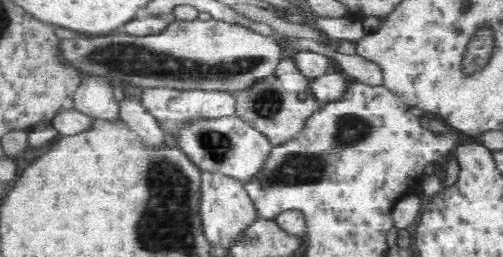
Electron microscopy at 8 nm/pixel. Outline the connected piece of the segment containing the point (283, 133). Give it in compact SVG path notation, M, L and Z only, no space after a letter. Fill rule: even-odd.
M287 55L281 60L277 71L252 88L235 94L236 116L264 133L275 146L291 141L305 125L308 117L317 113L324 104L313 93L313 80L302 73L296 58Z

